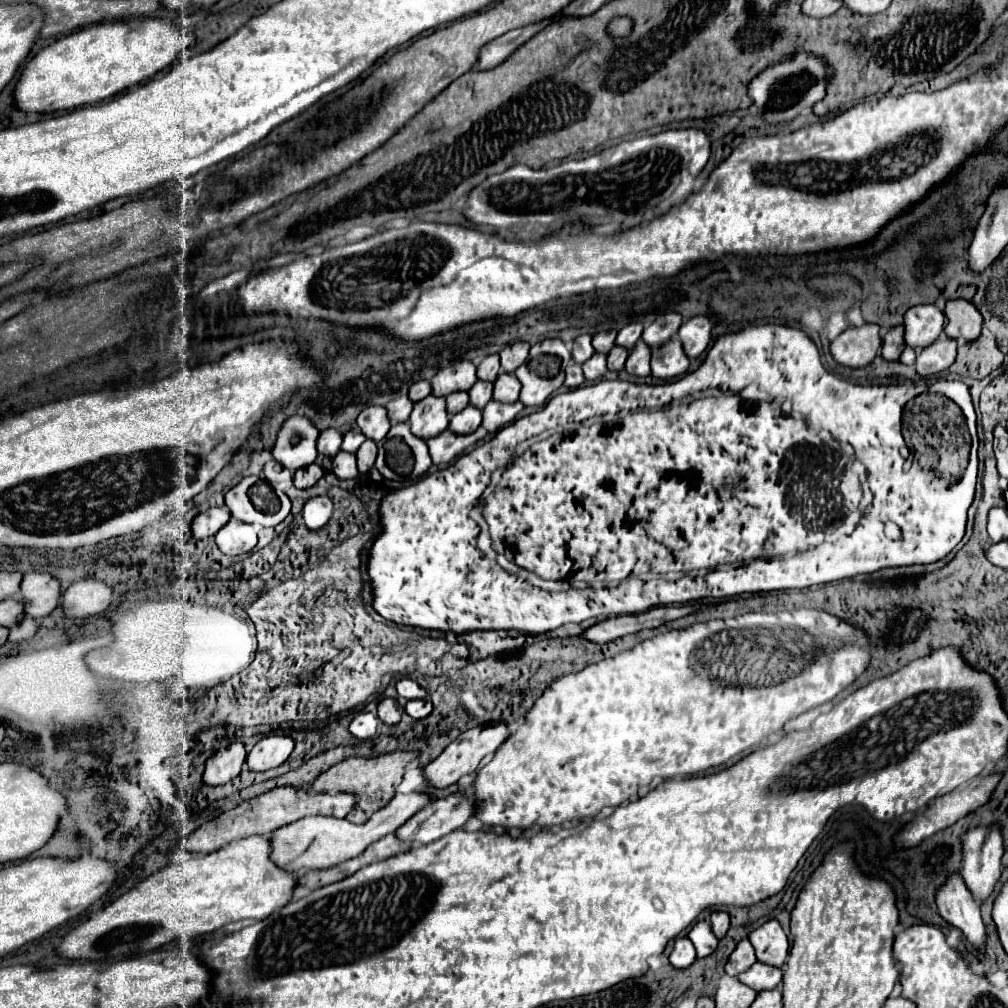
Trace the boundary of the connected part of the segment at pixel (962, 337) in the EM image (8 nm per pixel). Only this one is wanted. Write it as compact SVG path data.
M961 299L947 301L945 315L949 321L945 327L947 337L955 341L975 341L981 335L983 317L973 303Z

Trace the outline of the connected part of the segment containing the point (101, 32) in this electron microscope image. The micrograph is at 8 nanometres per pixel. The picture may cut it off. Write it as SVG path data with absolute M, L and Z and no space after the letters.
M129 19L129 21L113 21L113 23L89 25L89 27L85 27L85 29L79 29L79 31L75 31L75 33L71 33L71 35L67 35L67 37L61 37L61 39L57 39L55 43L43 47L43 49L25 65L25 69L21 71L21 77L19 77L17 85L15 85L15 89L13 89L13 103L15 103L17 109L21 109L21 111L25 111L25 113L55 113L55 111L67 111L67 109L77 109L77 107L83 107L83 105L93 105L93 103L105 101L105 99L109 99L109 97L113 97L113 95L117 95L117 93L121 93L121 91L133 87L135 83L141 83L141 81L145 81L145 79L151 79L155 73L159 73L161 69L169 67L169 65L177 59L177 55L179 55L187 45L193 45L193 43L195 43L195 37L191 37L191 35L187 35L183 29L175 27L173 21L169 21L169 19Z

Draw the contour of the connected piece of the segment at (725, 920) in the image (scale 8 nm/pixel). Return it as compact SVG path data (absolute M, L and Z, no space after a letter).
M713 911L711 913L711 923L713 923L713 933L721 939L729 929L729 915L725 911Z

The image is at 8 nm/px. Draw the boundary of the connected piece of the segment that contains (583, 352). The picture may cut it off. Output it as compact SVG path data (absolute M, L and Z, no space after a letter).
M579 335L573 343L573 361L575 363L585 363L591 355L595 353L593 345L591 345L591 335Z

